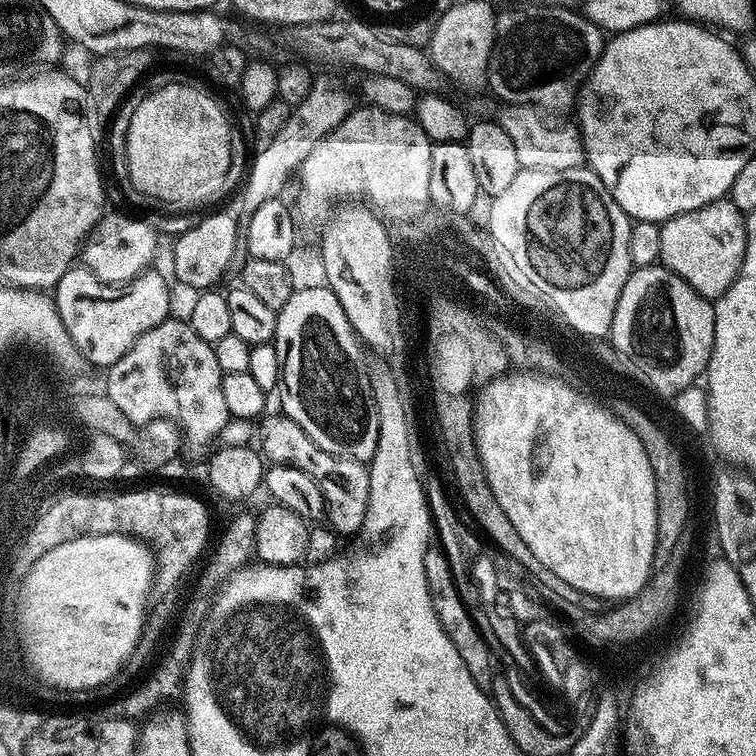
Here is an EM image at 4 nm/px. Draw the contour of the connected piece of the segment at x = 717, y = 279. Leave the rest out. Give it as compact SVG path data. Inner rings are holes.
M721 198L698 210L672 216L660 224L660 233L662 234L662 250L659 263L674 274L678 274L678 278L686 281L697 294L705 296L707 300L713 302L719 300L720 295L735 282L740 268L744 265L744 255L748 245L748 225L745 213L740 212L738 206L734 206L730 198Z

